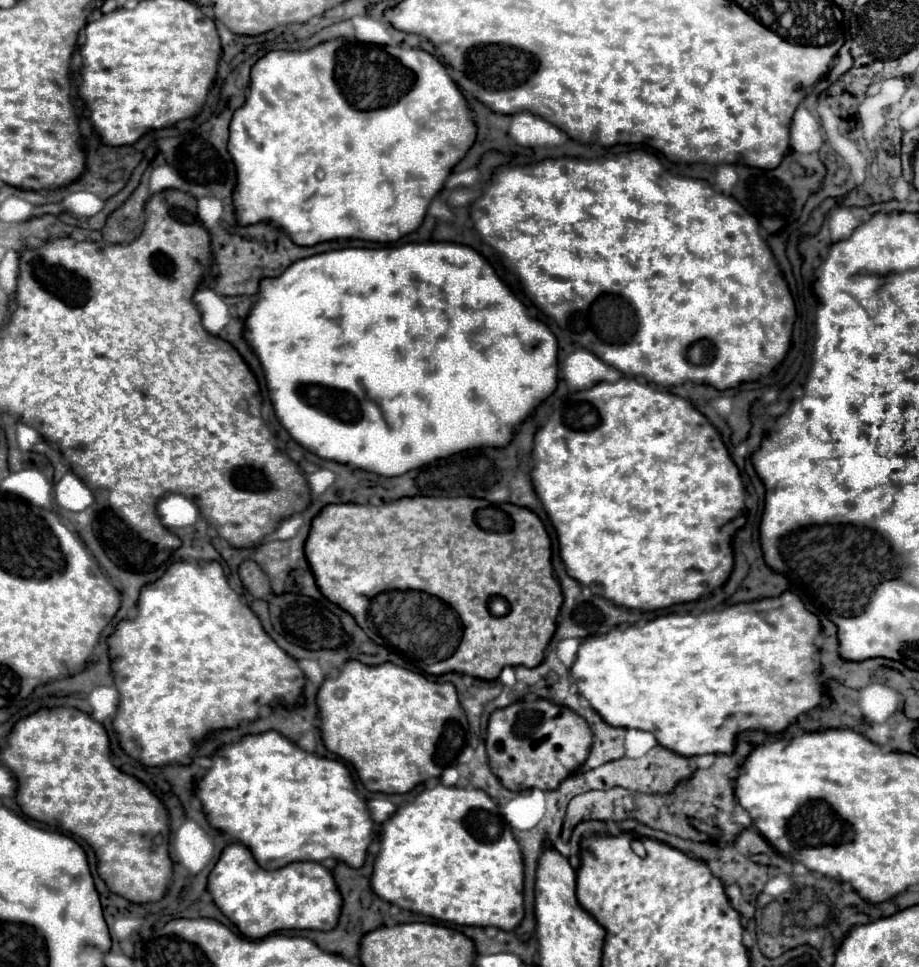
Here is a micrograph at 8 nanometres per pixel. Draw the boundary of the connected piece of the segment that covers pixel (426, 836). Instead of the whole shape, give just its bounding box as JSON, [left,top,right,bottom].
[369,784,523,930]

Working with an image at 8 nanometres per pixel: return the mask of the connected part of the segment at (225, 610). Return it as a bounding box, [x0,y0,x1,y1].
[107,560,305,766]

